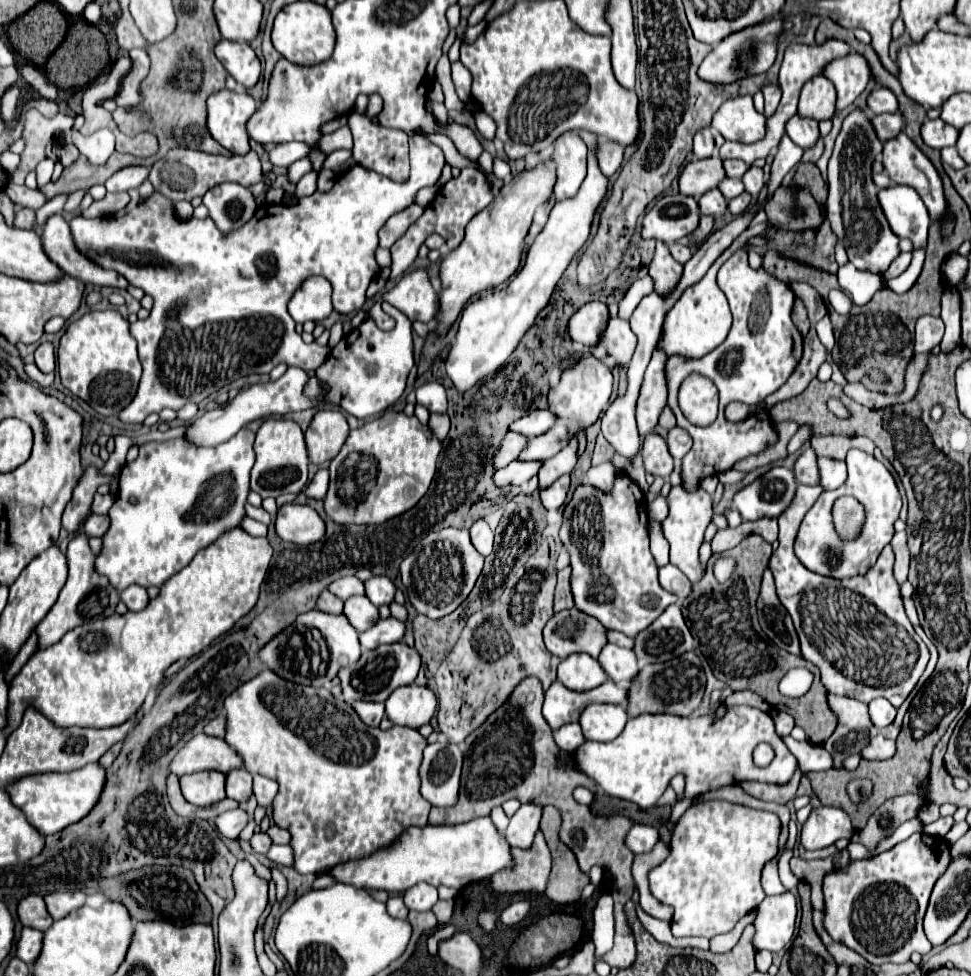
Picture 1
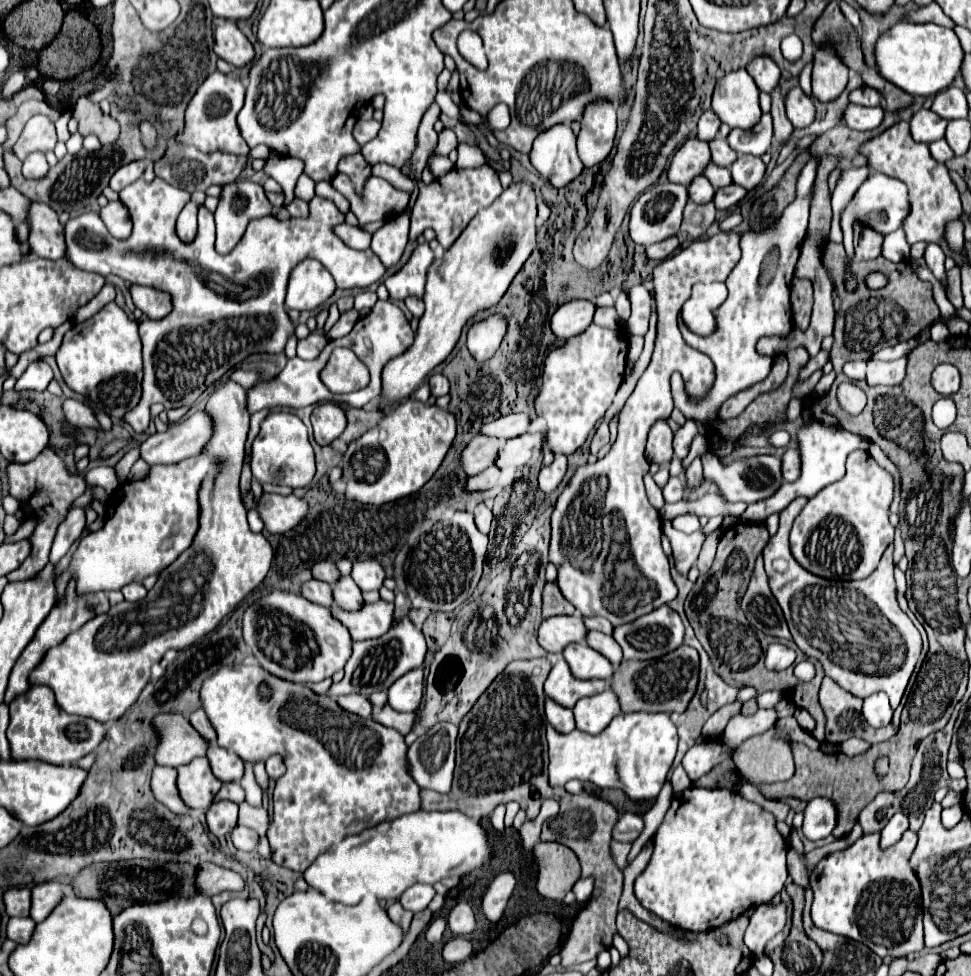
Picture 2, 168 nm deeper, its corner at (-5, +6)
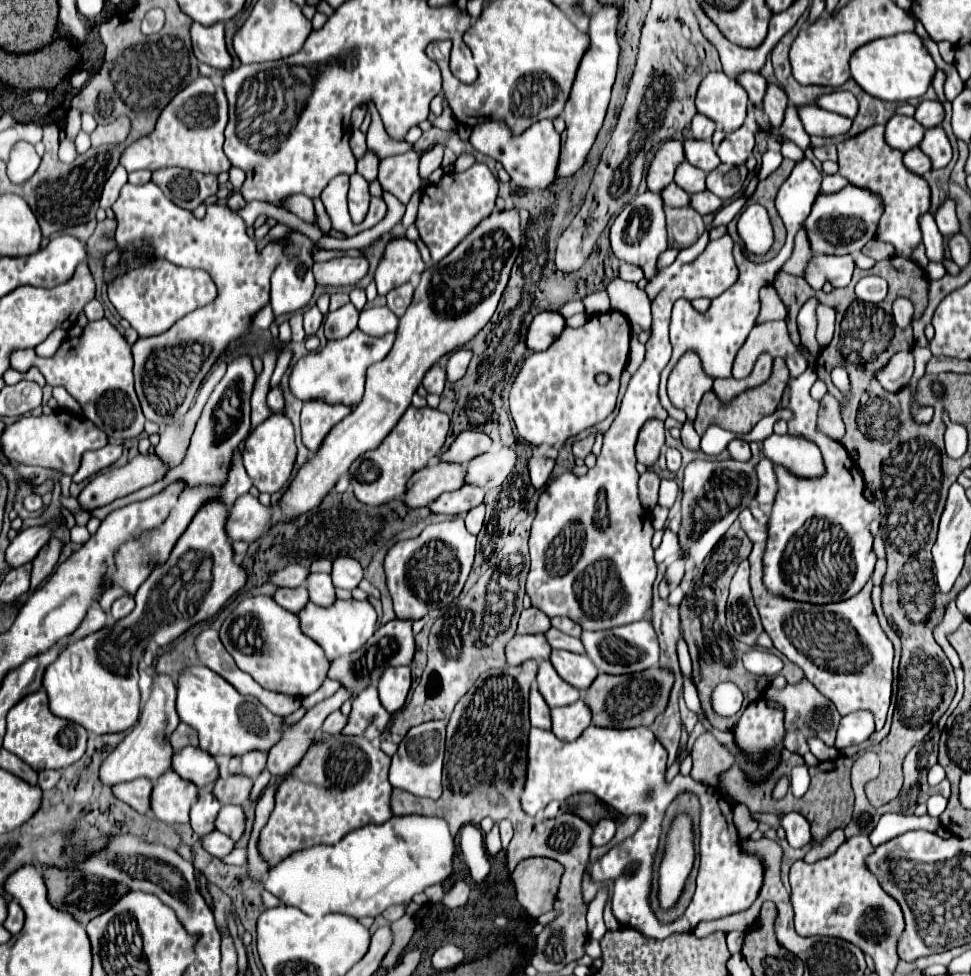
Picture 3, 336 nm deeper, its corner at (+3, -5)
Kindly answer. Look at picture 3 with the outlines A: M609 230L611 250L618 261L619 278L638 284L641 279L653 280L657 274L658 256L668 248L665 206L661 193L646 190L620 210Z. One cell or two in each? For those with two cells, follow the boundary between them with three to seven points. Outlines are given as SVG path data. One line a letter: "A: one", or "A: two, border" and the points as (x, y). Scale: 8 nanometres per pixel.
A: two, border (618, 263), (624, 261), (636, 265), (645, 277)

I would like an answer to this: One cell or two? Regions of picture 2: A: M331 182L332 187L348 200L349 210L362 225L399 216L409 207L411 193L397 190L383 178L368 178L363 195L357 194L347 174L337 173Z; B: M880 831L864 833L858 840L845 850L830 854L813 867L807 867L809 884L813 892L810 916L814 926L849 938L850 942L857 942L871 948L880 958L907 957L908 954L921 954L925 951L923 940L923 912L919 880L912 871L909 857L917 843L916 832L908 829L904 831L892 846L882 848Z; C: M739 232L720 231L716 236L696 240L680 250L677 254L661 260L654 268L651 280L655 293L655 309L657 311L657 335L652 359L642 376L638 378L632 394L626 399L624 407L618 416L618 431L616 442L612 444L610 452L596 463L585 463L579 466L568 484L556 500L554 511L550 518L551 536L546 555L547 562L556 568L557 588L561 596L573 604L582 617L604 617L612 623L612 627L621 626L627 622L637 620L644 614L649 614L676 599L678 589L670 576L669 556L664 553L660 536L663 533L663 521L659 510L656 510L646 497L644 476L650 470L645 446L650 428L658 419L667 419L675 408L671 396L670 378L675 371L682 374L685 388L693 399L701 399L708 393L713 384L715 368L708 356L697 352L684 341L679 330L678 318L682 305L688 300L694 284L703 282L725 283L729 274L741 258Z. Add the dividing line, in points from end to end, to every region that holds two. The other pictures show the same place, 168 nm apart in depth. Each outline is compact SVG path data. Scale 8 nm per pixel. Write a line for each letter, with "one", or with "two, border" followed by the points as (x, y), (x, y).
A: one
B: one
C: one

